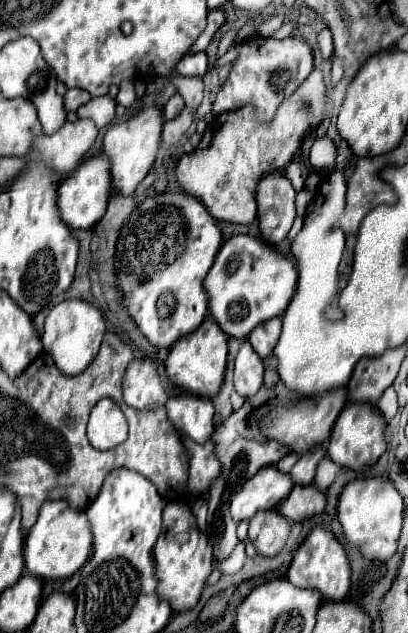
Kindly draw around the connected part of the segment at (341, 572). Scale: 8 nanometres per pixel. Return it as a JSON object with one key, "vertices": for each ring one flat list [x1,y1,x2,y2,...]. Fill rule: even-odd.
{"vertices":[[322,527,312,529,312,533,298,547,290,567,288,581,296,587,312,587,318,589,326,601,342,601,350,591,350,563,344,547,336,541,334,533]]}

